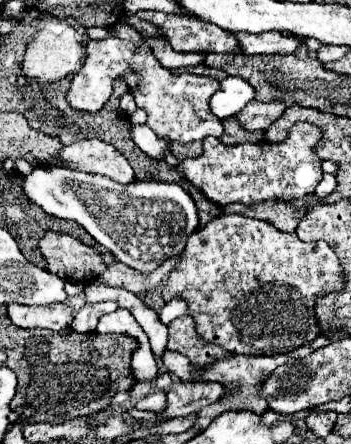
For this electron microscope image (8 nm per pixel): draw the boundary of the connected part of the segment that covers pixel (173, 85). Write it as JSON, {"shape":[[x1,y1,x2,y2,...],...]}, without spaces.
{"shape":[[117,36,91,40,87,44,83,68,71,80,71,88,67,94,71,108,87,112,101,110,107,98,111,96,111,86,117,76,121,76,129,84,129,90,133,92,137,106,143,108,149,116,147,126,159,138,169,138,185,144,193,140,203,140,205,136,219,138,223,134,223,122,217,116,213,116,209,108,211,96,219,90,219,80,197,74,173,74,159,64,151,48,141,44,141,48,137,50,131,42,125,42]]}

